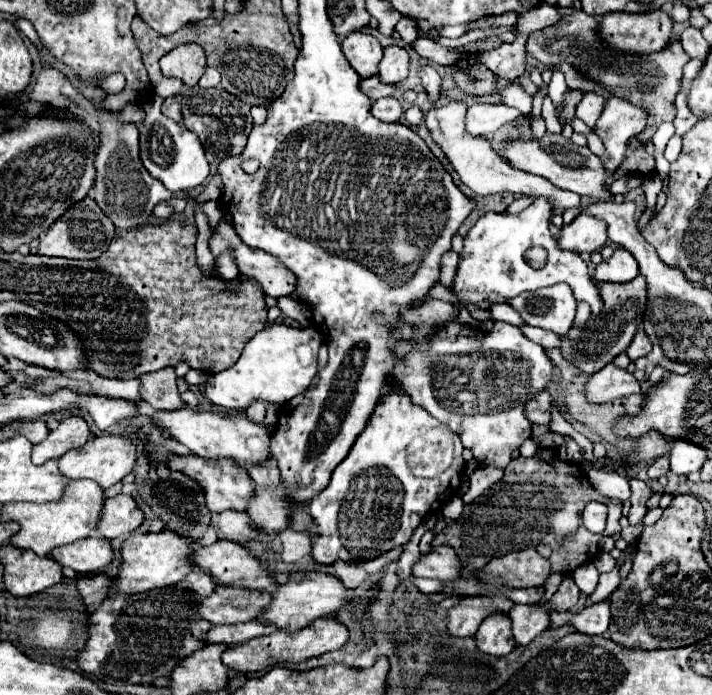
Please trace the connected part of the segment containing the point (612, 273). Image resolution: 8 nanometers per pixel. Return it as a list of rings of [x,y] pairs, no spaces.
[[[616,248],[612,258],[600,262],[594,272],[594,278],[598,282],[630,282],[636,276],[638,276],[638,264],[634,256],[624,248]]]

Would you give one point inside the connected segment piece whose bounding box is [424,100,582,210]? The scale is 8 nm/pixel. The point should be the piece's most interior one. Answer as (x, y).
(480, 167)

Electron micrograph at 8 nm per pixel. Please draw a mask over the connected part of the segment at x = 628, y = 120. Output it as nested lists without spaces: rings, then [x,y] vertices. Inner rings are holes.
[[[616,96],[606,100],[606,108],[600,120],[596,122],[594,132],[602,138],[606,146],[608,158],[602,160],[602,164],[608,172],[618,170],[620,162],[624,160],[628,142],[632,140],[632,136],[638,136],[644,130],[644,126],[646,112],[642,108],[636,108],[630,102]]]

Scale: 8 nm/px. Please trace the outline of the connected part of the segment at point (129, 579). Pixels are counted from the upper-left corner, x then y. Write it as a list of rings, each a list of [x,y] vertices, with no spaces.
[[[162,530],[156,534],[130,534],[122,544],[122,566],[116,574],[114,588],[122,594],[138,594],[180,582],[182,578],[186,578],[186,574],[198,570],[198,566],[190,562],[192,544],[192,538],[184,538],[182,534],[174,534],[172,530]]]

